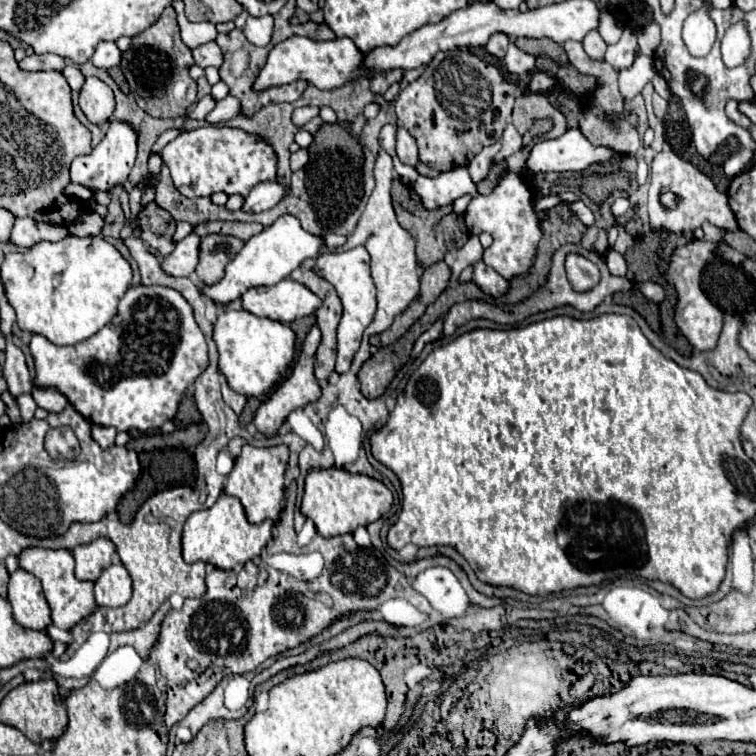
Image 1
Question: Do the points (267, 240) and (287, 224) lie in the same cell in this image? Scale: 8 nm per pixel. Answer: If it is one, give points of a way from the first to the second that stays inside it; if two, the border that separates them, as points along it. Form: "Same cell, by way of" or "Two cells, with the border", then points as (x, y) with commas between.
Same cell, by way of (279, 236)

